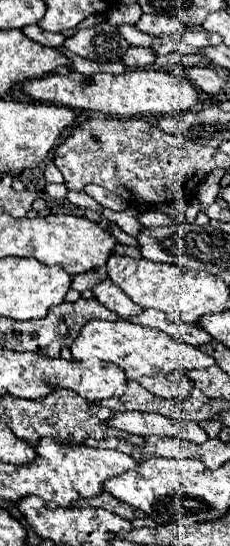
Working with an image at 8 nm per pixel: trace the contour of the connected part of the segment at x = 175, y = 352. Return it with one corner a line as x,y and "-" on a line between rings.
90,320
88,326
84,326
78,338
72,342
70,352
74,360
86,360
86,356
98,356
100,360
120,366
126,374
126,380
138,382
142,388
146,388
148,392
160,398
178,398
178,396
186,396
192,390
190,380
170,382
166,378
170,372
190,372
190,370
200,370
214,364
212,356
200,352
194,346
176,342
168,338
168,334
164,332
130,324
126,320
116,320
116,322

